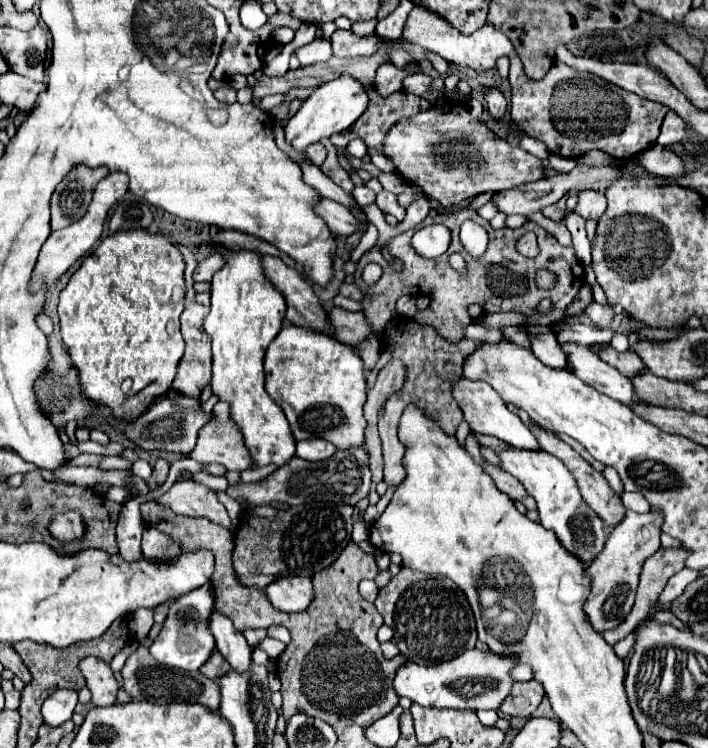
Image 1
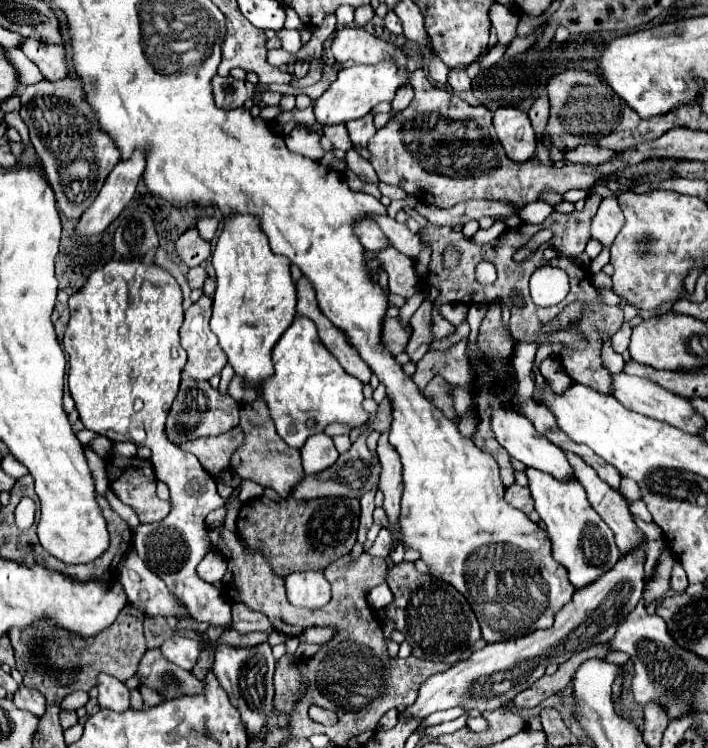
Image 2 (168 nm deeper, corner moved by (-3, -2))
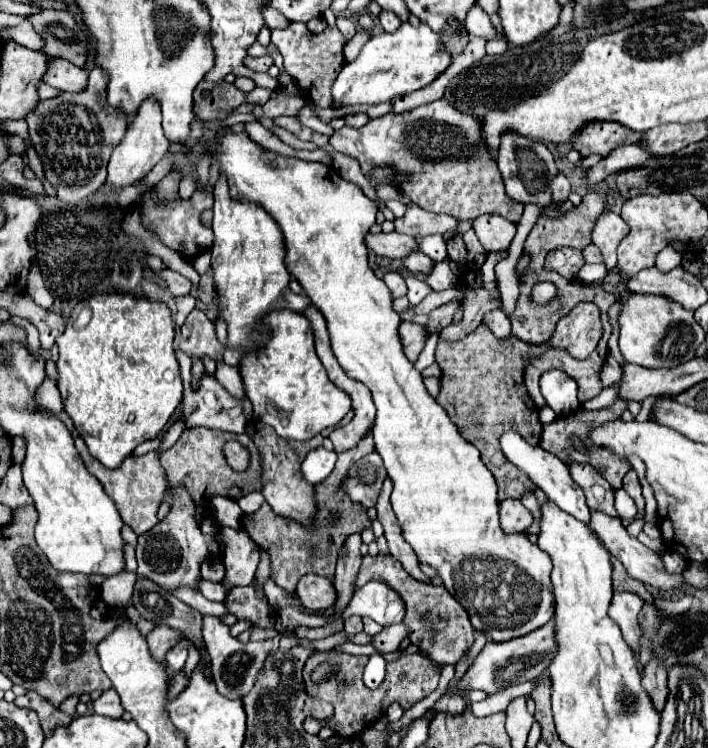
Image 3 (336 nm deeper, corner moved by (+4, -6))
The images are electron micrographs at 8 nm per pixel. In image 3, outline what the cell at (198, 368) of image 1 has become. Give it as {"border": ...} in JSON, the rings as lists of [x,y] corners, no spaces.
{"border":[[[197,308],[187,316],[181,328],[179,348],[189,356],[201,358],[203,354],[207,354],[213,360],[223,358],[223,346],[215,338],[215,324]]]}

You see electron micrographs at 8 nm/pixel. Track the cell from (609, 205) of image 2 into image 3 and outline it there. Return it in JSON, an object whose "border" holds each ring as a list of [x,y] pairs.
{"border":[[[607,212],[599,216],[593,230],[593,244],[599,246],[607,270],[613,270],[617,266],[617,246],[627,234],[629,234],[629,226],[619,214]]]}

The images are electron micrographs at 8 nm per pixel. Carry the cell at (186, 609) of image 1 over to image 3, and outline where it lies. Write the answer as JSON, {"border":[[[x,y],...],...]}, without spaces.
{"border":[[[185,644],[173,646],[173,648],[167,652],[165,660],[167,660],[167,666],[169,666],[171,672],[179,672],[179,670],[183,668],[185,660],[187,660],[187,648],[185,648]]]}

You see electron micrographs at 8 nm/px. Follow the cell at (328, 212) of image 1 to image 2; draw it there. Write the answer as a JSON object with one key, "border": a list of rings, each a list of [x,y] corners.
{"border":[[[372,218],[358,220],[354,224],[354,234],[362,242],[362,246],[370,252],[378,252],[380,248],[384,248],[388,244],[388,238],[380,232],[380,228],[376,226],[376,222],[372,222]]]}

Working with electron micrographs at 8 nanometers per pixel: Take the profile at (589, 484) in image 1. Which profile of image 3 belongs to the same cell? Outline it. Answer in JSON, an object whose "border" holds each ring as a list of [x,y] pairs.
{"border":[[[591,512],[591,522],[589,522],[589,528],[601,538],[601,542],[605,544],[605,548],[623,562],[623,566],[627,568],[629,576],[639,580],[639,582],[645,582],[647,586],[655,588],[655,590],[677,590],[685,584],[685,578],[683,574],[669,574],[663,566],[663,560],[659,554],[655,554],[653,550],[649,550],[647,546],[643,546],[637,538],[629,536],[625,526],[621,524],[621,520],[617,518],[609,518],[607,514],[603,512]]]}

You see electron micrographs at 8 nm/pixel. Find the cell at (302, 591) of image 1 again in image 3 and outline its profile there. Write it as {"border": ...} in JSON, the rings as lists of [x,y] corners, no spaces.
{"border":[[[307,574],[299,580],[297,584],[297,596],[301,604],[313,612],[313,610],[327,610],[335,604],[337,592],[333,588],[333,580],[317,576],[317,574]]]}

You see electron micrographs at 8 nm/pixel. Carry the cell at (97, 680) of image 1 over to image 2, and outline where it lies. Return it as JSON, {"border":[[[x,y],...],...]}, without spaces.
{"border":[[[98,674],[98,704],[100,708],[108,708],[114,712],[124,712],[130,708],[130,692],[124,682],[116,680],[110,674]]]}

